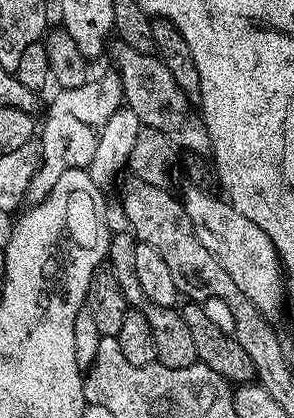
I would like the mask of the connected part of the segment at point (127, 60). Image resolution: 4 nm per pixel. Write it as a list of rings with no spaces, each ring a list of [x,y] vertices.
[[[118,40],[109,48],[115,64],[114,71],[122,84],[124,103],[144,124],[144,127],[164,134],[172,147],[204,155],[210,149],[207,127],[202,117],[191,110],[189,98],[179,86],[170,68],[154,53],[134,50]]]

